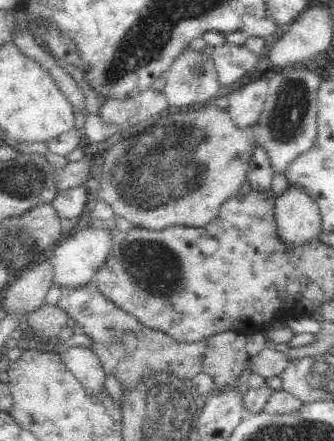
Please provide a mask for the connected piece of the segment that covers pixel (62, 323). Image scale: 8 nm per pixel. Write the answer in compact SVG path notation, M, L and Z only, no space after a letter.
M44 302L34 311L27 313L26 318L28 325L35 330L38 336L51 338L51 336L56 337L63 328L67 327L70 316L58 304L52 305Z

